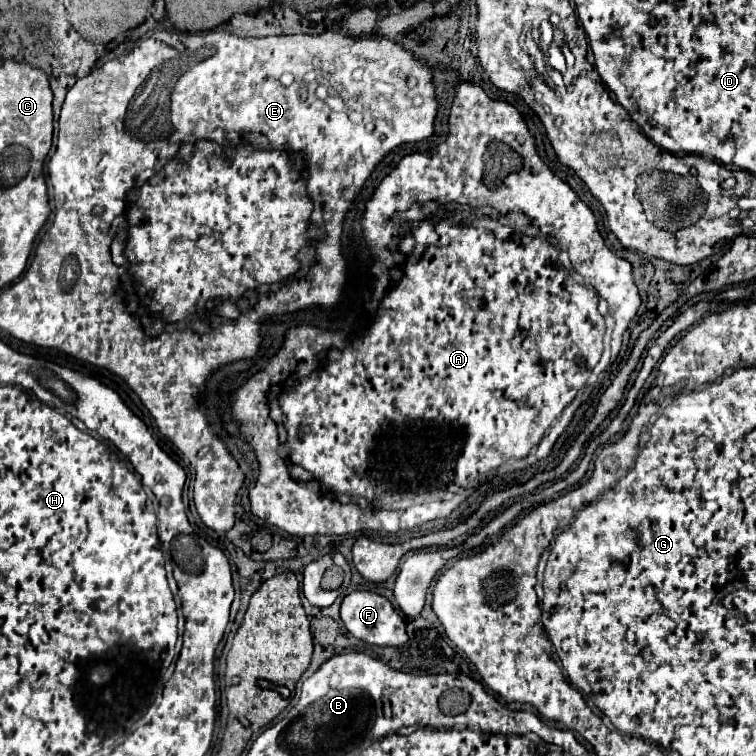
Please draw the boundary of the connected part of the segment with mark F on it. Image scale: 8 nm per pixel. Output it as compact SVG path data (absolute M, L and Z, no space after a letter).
M350 592L340 608L340 616L342 622L346 626L346 630L368 642L368 644L376 644L376 646L402 646L408 640L406 634L406 624L404 620L398 616L398 612L394 610L394 606L380 594L376 592Z

